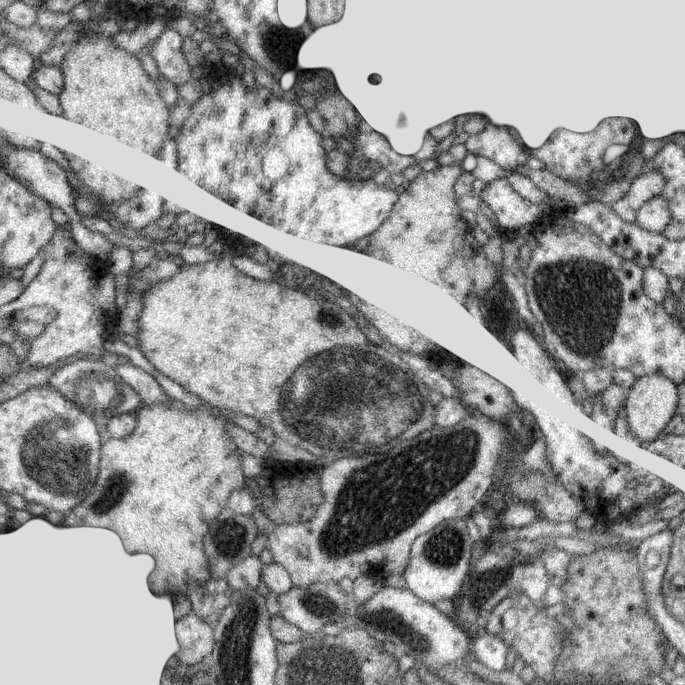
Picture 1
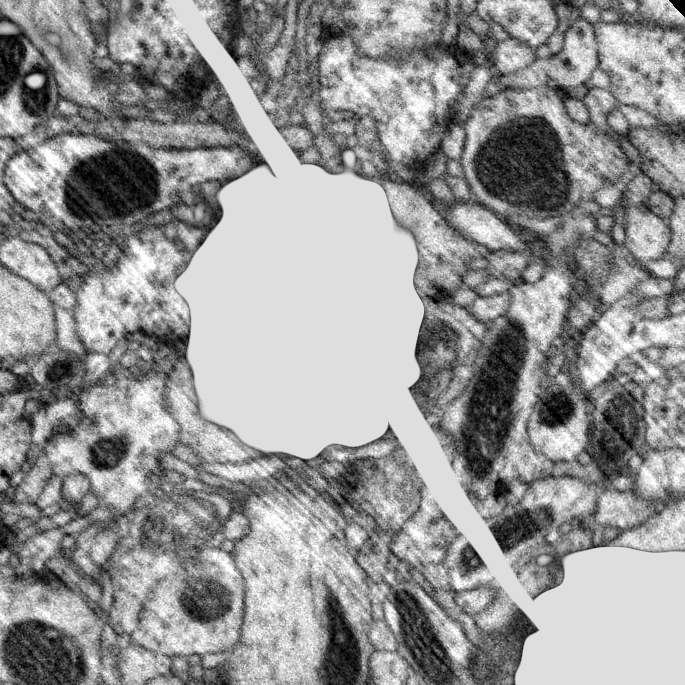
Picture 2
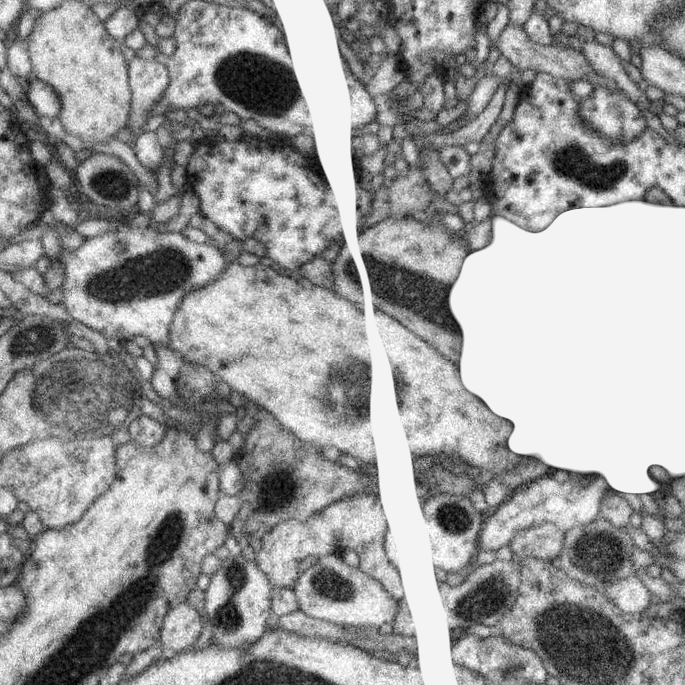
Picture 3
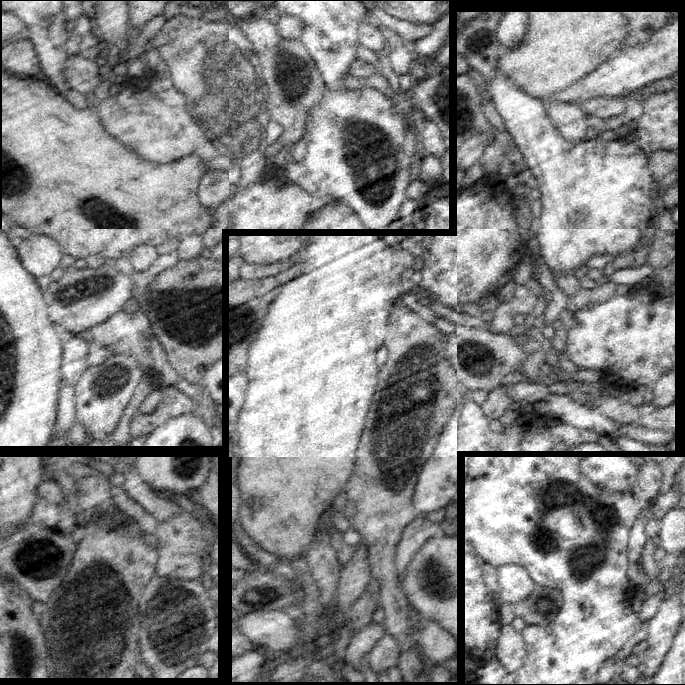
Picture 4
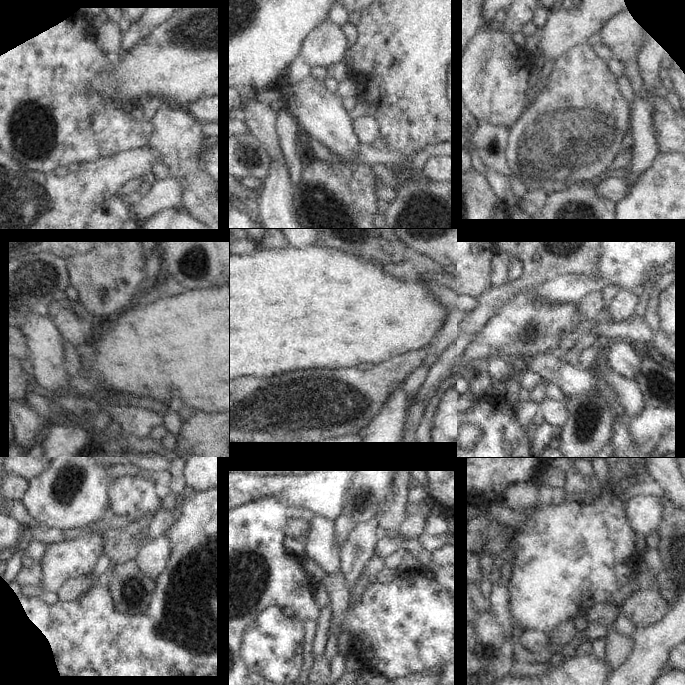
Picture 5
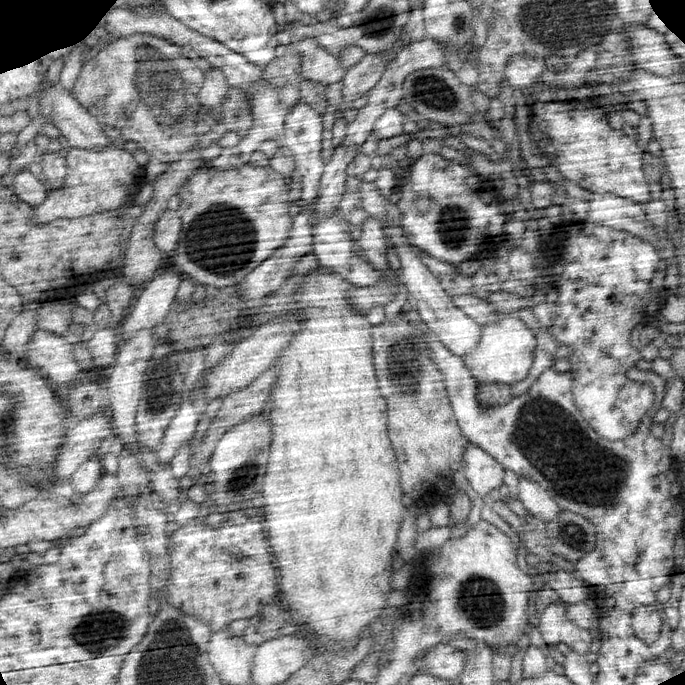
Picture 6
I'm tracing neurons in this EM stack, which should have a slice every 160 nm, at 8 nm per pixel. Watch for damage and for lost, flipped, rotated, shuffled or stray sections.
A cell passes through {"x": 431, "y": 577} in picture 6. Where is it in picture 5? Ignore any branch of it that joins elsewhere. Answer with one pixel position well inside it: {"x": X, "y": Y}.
{"x": 74, "y": 489}

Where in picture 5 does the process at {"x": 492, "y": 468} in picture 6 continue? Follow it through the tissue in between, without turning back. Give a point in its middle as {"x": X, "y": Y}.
{"x": 323, "y": 489}

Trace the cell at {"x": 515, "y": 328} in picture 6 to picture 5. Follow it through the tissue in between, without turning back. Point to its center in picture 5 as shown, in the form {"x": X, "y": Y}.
{"x": 320, "y": 547}

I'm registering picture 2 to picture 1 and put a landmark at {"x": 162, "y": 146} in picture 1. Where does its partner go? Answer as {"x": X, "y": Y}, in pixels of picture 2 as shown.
{"x": 72, "y": 328}

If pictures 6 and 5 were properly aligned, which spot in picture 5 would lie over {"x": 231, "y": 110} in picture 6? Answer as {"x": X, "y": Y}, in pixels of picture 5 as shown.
{"x": 573, "y": 205}

